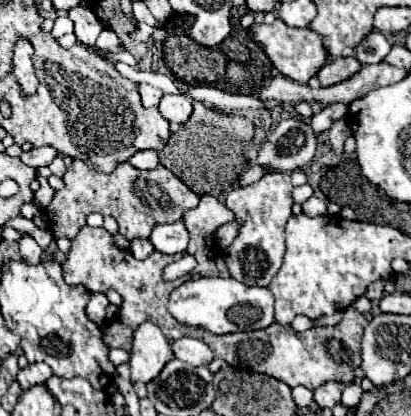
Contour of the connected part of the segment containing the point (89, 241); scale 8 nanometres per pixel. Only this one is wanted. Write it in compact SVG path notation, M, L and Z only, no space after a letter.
M84 226L78 236L72 240L72 246L66 254L64 268L64 280L66 284L82 284L88 292L108 292L116 290L122 296L122 308L116 318L116 338L104 338L104 342L110 348L122 348L130 352L134 330L150 320L156 326L166 332L168 340L178 340L182 336L194 336L198 328L180 324L170 312L168 312L168 296L170 296L170 284L162 282L162 270L168 262L178 260L180 256L168 256L168 254L152 254L146 260L136 260L128 250L120 250L114 244L114 236L106 232L104 228L90 228Z

